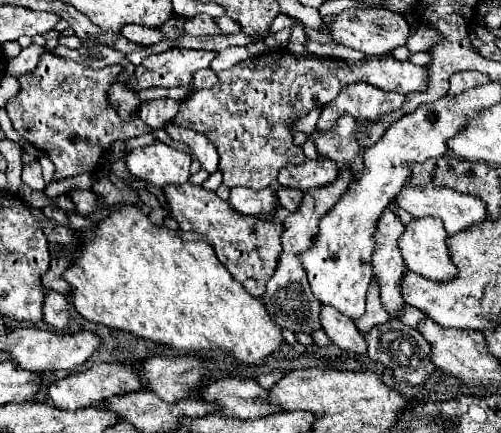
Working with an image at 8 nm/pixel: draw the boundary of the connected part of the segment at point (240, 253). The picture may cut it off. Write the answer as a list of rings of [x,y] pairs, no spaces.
[[[189,181],[183,185],[167,185],[163,187],[163,193],[171,209],[171,215],[181,225],[181,229],[205,235],[213,245],[217,259],[227,267],[233,279],[237,279],[251,295],[263,295],[265,285],[275,273],[279,261],[279,235],[283,233],[283,225],[279,221],[263,221],[259,217],[239,215],[237,211],[231,211],[229,203],[219,199],[213,191],[191,185]]]

